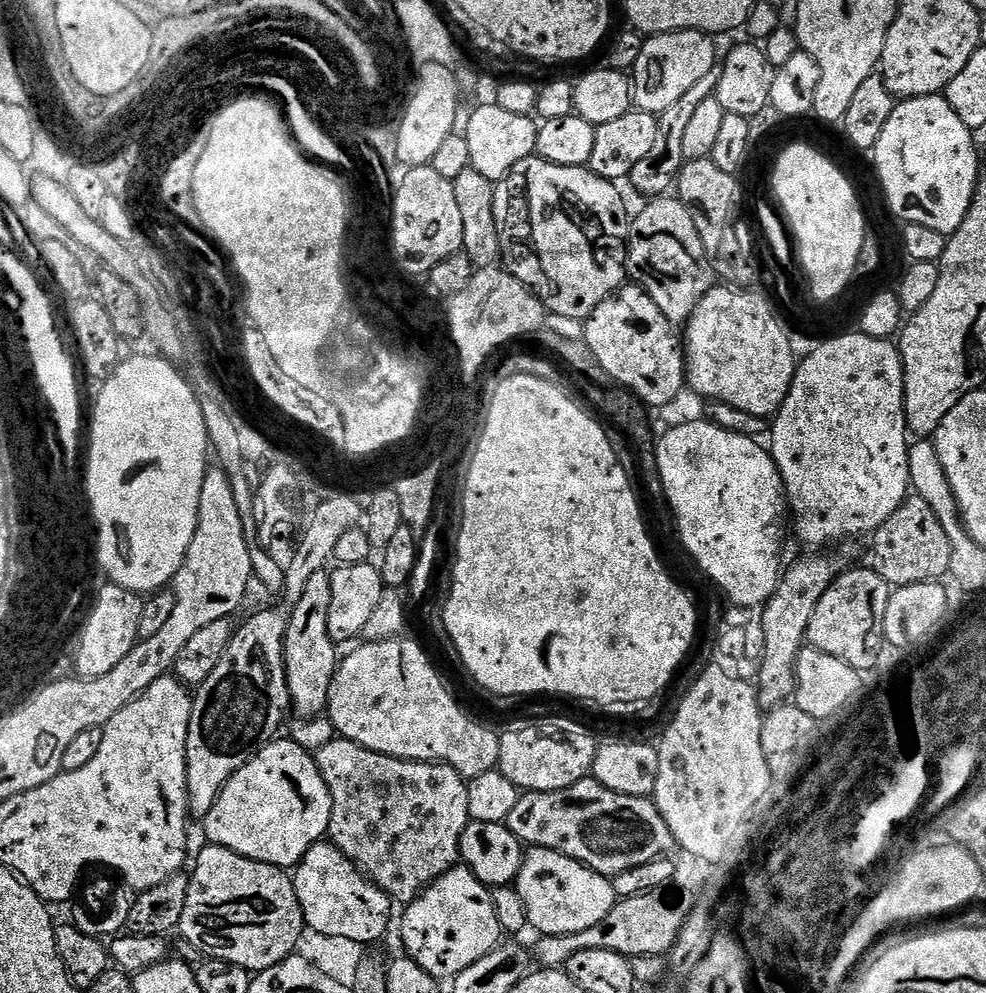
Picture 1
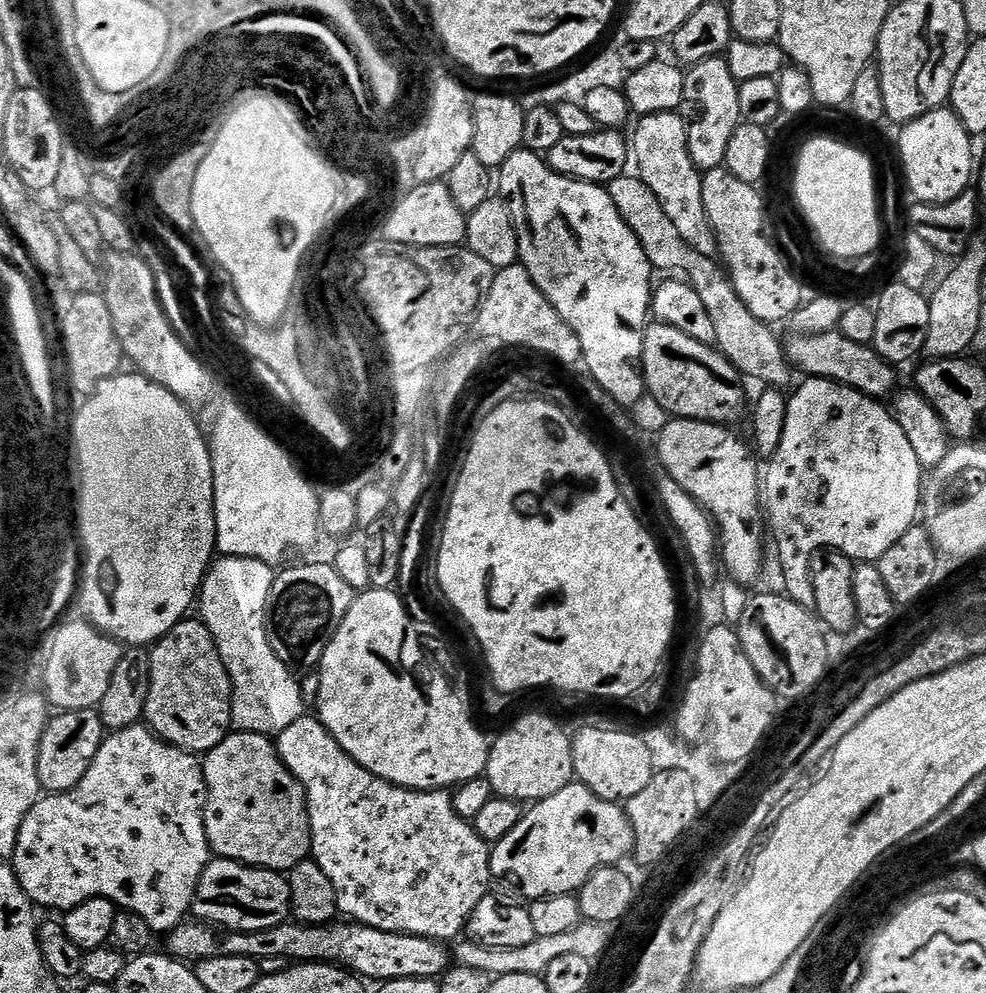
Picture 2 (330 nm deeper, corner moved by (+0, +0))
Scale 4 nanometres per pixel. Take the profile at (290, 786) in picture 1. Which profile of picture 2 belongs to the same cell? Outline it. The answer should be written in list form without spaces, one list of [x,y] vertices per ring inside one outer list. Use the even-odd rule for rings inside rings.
[[[233,731],[231,734],[225,735],[225,738],[221,744],[219,744],[218,746],[214,746],[212,749],[210,749],[210,751],[206,753],[206,755],[203,757],[203,760],[202,760],[202,784],[203,787],[204,784],[206,787],[208,787],[208,796],[206,792],[206,799],[203,801],[202,804],[202,836],[203,839],[206,841],[207,847],[211,849],[211,851],[213,848],[213,850],[216,851],[215,855],[219,857],[219,859],[237,860],[237,862],[239,862],[240,864],[246,864],[250,868],[262,868],[270,872],[275,872],[277,874],[283,874],[284,871],[286,871],[285,873],[287,873],[289,870],[295,869],[296,865],[301,863],[301,861],[303,861],[306,856],[306,812],[305,809],[302,807],[301,801],[299,804],[299,802],[296,801],[295,798],[292,797],[290,793],[288,793],[288,788],[286,785],[284,785],[284,780],[286,781],[286,773],[280,763],[280,760],[277,759],[276,757],[276,749],[274,747],[273,741],[269,739],[269,737],[260,736],[258,733]]]

